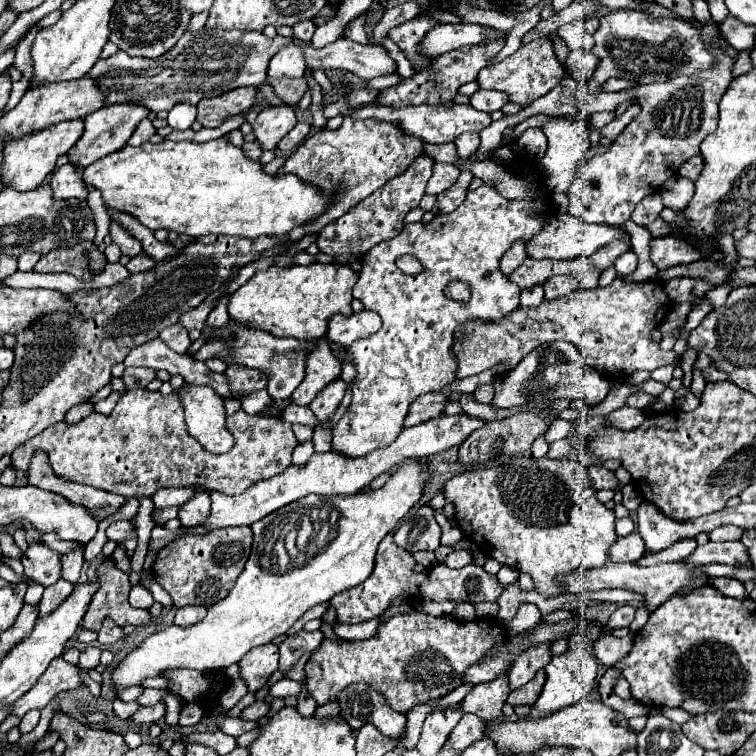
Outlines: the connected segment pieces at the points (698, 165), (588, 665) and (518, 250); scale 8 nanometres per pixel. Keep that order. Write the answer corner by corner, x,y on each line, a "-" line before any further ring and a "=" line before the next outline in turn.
697,154
697,156
689,158
685,164
681,164
681,170
677,174
683,178
689,178
689,180
697,180
697,176
701,174
701,168
703,168
703,158
=
583,648
567,650
559,656
553,656
551,662
545,666
545,672
547,672
547,680
545,680
539,700
535,702
535,708
543,714
553,714
553,712
559,712
561,708
567,708
583,700
589,694
589,690
593,688
595,676
597,676
597,660
=
523,241
516,242
501,258
501,271
507,276
510,275
523,263
526,257
525,243

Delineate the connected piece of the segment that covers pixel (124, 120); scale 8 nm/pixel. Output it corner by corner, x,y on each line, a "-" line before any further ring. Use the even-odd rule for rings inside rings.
113,104
113,106
105,106
93,114
89,114
85,118
85,132
83,136
77,140
77,144
69,150
69,160
79,164
79,166
89,166
95,160
117,152
121,146
127,144
127,140
131,138
131,134
135,132
137,124
149,116
149,110
139,106
139,104

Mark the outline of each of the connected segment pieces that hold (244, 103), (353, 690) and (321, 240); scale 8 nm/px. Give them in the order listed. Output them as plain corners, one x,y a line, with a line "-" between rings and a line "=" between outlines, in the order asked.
235,88
213,100
201,100
197,104
197,118
205,128
217,128
227,118
247,112
257,100
257,88
=
365,684
347,686
339,698
341,716
351,724
353,730
359,730
365,724
373,724
381,730
381,734
397,740
407,724
407,718
395,710
391,710
379,692
371,690
=
417,158
403,174
391,178
387,184
383,184
379,190
375,190
369,198
361,200
351,212
335,220
333,224
327,224
317,238
317,246
321,252
337,256
337,254
365,254
371,246
395,238
405,224
405,216
409,210
417,208
423,194
425,194
425,184
431,176
433,160
431,158

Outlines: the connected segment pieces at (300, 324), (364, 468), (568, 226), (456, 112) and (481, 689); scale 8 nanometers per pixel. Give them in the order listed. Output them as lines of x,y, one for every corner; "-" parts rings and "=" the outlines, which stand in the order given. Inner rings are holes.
309,264
309,266
269,266
263,272
255,272
229,300
229,316
241,324
271,332
281,338
313,340
327,334
329,318
335,314
349,316
351,288
357,282
359,272
349,264
=
465,412
461,414
443,414
439,418
421,422
417,426
411,428
403,428
401,434
397,436
397,440
385,448
377,448
365,456
359,458
349,458
345,454
337,454
337,452
325,452
325,454
313,454
309,458
307,464
303,466
295,466
291,464
285,472
267,478
267,480
259,480
257,484
249,486
243,494
239,496
225,496
221,492
213,492
211,494
211,514
207,518
205,524
193,528
193,534
205,534
211,532
215,528
225,528
225,526
249,526
253,522
257,522
259,518
271,514
273,510
279,510
307,494
319,494
319,496
349,496
349,494
357,494
363,488
367,488
371,484
373,478
377,478
381,472
387,472
407,460
417,460
417,458
425,458
443,450
449,450
453,446
463,444
473,430
481,428
483,420
469,416
=
557,214
549,218
549,224
527,244
527,254
531,258
553,258
553,260
573,260
579,256
591,256
605,244
613,240
629,238
629,232
619,226
609,224
589,224
571,214
=
421,104
421,106
409,106
409,108
401,108
401,110
393,110
393,108
385,108
385,106
369,106
369,108
363,108
361,112
357,112
355,116
361,118
361,120
377,118
377,120
385,120
385,122
399,122
405,134
413,134
413,136
421,138
423,142
429,142
429,144
453,142
459,134
463,134
463,132
481,132
483,128
487,128
493,122
491,114
477,110
471,104
467,104
467,106
455,104
453,108
=
509,668
497,676
497,680
477,684
473,692
469,692
463,700
463,712
473,712
485,722
499,722
505,720
503,706
509,696
509,678
507,678

